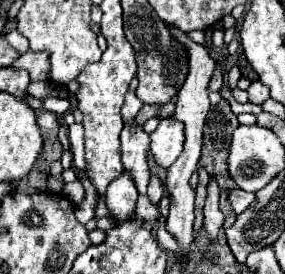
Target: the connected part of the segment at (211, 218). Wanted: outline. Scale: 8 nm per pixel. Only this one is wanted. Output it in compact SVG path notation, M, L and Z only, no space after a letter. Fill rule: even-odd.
M215 179L209 181L209 189L207 189L207 201L205 201L205 231L207 231L207 237L211 241L217 239L217 233L219 229L223 227L223 213L219 209L219 187L215 183Z

